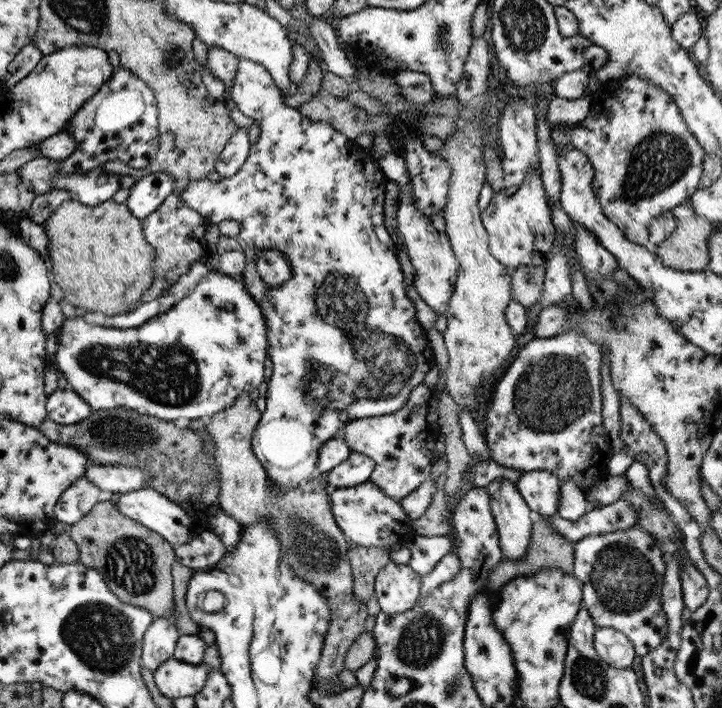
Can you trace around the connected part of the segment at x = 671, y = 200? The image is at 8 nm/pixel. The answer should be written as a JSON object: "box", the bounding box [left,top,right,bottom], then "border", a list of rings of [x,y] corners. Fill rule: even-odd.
{"box":[550,74,705,246],"border":[[[636,74],[602,84],[588,116],[576,125],[564,128],[564,132],[560,128],[552,129],[550,137],[556,146],[557,156],[567,147],[584,153],[590,160],[593,167],[591,187],[603,213],[633,243],[648,246],[649,226],[654,218],[684,203],[699,188],[705,150],[690,132],[668,92],[652,87]]]}

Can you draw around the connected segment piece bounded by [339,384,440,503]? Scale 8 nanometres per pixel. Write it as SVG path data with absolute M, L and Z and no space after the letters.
M420 384L412 390L408 403L398 412L354 420L339 434L353 452L374 460L375 469L369 480L395 502L400 503L408 494L418 490L420 484L431 476L434 463L440 459L435 448L440 436L438 408L437 391Z

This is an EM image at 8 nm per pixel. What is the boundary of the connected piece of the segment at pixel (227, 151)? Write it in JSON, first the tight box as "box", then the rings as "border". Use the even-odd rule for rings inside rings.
{"box":[216,128,250,178],"border":[[[238,128],[224,146],[216,162],[216,172],[224,178],[234,176],[241,170],[250,154],[250,139],[246,128]]]}

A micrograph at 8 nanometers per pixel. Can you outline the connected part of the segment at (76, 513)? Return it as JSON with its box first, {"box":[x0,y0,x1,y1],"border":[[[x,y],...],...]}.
{"box":[54,477,104,525],"border":[[[86,477],[78,478],[66,488],[56,504],[54,514],[58,521],[73,525],[82,520],[92,508],[103,500],[104,492]]]}

